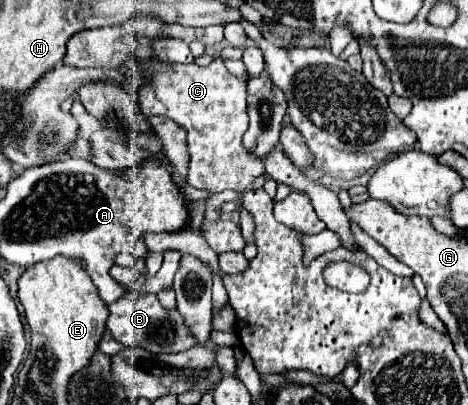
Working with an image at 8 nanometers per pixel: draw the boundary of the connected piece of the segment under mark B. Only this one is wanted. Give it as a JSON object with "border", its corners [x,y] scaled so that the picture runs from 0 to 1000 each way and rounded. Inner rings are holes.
{"border":[[[288,719],[233,753],[229,812],[237,817],[241,837],[267,857],[306,857],[323,872],[382,872],[421,847],[378,763],[353,763],[335,728],[288,728]]]}

